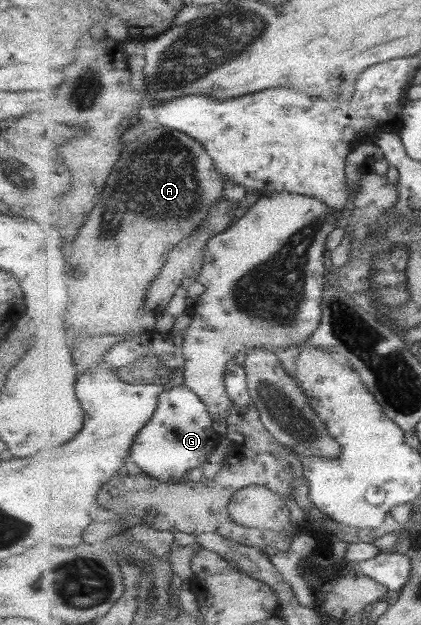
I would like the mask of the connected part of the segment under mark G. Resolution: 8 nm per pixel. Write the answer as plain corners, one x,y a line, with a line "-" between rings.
186,384
162,393
154,416
141,429
131,450
130,459
144,474
162,482
184,482
184,475
190,469
196,469
209,461
210,454
214,451
212,449
221,444
223,435
214,430
214,417
210,416
210,411
201,398

